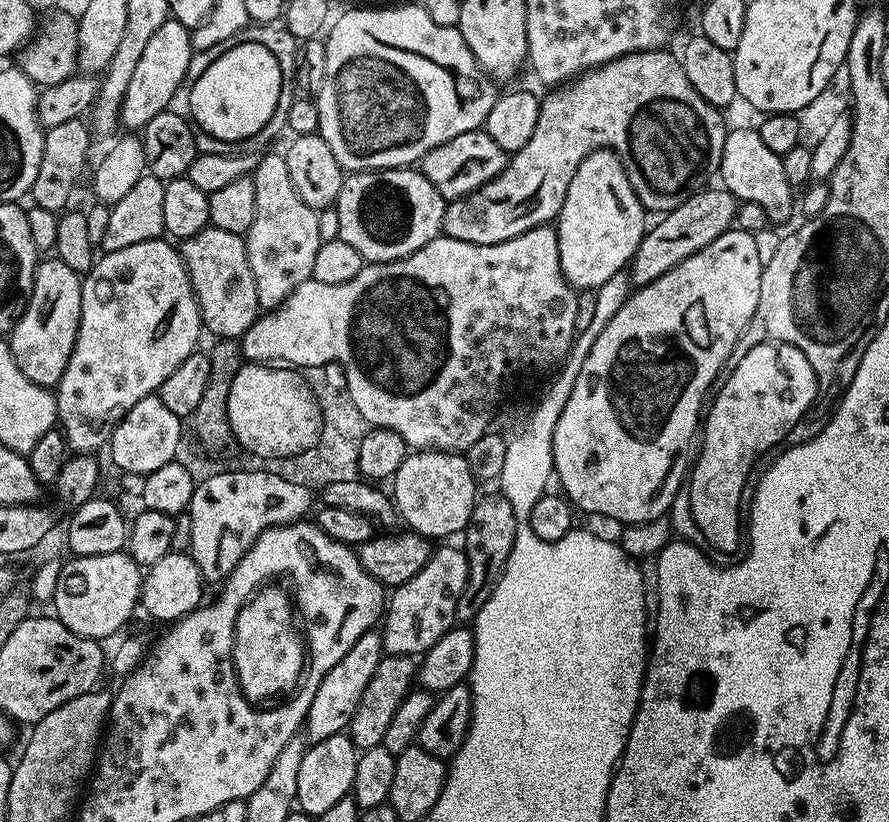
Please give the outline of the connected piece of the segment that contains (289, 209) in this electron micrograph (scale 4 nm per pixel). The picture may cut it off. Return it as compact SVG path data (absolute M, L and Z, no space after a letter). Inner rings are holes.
M279 151L272 152L269 156L261 155L257 159L251 178L254 182L254 222L246 233L248 261L250 270L254 274L260 307L264 310L271 310L279 308L291 292L298 286L302 286L302 282L312 279L314 254L318 254L322 243L318 234L318 211L306 206L298 190L294 190L294 182L290 182L290 170L286 167L286 158Z

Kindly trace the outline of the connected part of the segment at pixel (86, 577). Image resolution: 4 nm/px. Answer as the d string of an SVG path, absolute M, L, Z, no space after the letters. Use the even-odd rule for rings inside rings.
M127 551L115 552L114 554L94 554L93 556L72 556L71 558L65 559L61 566L61 573L58 574L57 589L54 590L54 594L51 598L51 607L54 609L54 615L56 619L61 620L70 630L74 630L74 634L79 636L85 636L91 640L99 640L101 642L107 641L107 636L112 636L128 619L132 616L132 611L137 611L140 602L140 582L142 579L142 569L140 565L134 562L134 558L128 555Z

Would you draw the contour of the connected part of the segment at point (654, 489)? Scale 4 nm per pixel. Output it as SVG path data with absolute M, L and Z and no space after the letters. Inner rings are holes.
M733 226L728 231L714 238L710 246L698 250L690 258L686 258L678 266L674 266L666 274L662 274L654 282L637 287L629 295L628 300L610 318L606 330L598 334L598 342L590 354L586 354L586 362L582 362L582 370L574 382L574 390L570 390L570 399L566 401L566 408L558 418L558 424L554 426L554 442L552 443L552 468L560 479L563 495L577 509L584 512L593 512L596 516L609 516L612 520L621 520L621 525L645 524L651 520L659 520L665 515L664 511L671 506L680 496L680 486L684 478L680 475L680 468L689 467L684 463L684 448L688 446L688 436L698 436L698 425L702 420L702 409L706 404L706 393L717 383L721 375L724 363L735 350L736 343L746 330L750 318L754 318L754 310L758 306L758 294L762 290L762 274L764 265L758 258L758 246L755 235L747 232L739 226Z

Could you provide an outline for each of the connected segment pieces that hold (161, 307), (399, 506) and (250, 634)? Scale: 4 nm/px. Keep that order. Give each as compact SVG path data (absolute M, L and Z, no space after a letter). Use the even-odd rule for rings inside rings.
M167 239L147 240L138 242L134 246L126 246L126 250L114 250L113 252L104 252L103 255L93 263L90 271L83 273L80 293L82 294L82 306L80 307L80 325L78 334L74 342L74 350L70 354L70 362L62 374L60 383L56 385L54 391L56 394L56 414L59 427L62 429L65 440L68 441L68 447L76 454L96 454L100 447L107 445L112 438L112 432L118 426L118 422L142 398L153 395L182 366L182 362L191 353L197 351L199 334L202 331L202 321L200 319L200 304L196 300L196 295L192 289L192 283L188 277L188 271L184 265L184 257L180 255L180 249L175 243Z
M416 450L408 454L391 481L390 495L401 521L405 520L411 531L419 536L437 538L436 536L452 536L463 533L472 518L472 511L478 499L478 481L472 476L467 458L459 452L438 452L435 450Z
M265 586L259 588L249 600L244 603L242 610L236 615L236 629L234 630L234 646L232 647L232 665L236 667L236 677L241 691L249 703L258 704L285 692L291 694L296 691L300 677L306 667L306 640L299 627L292 628L294 620L294 604L289 593L280 586Z

